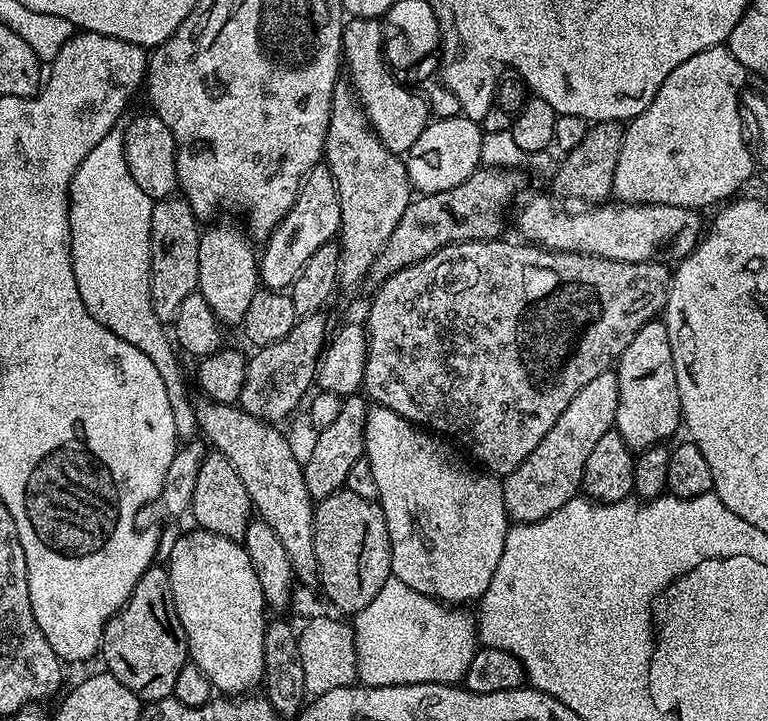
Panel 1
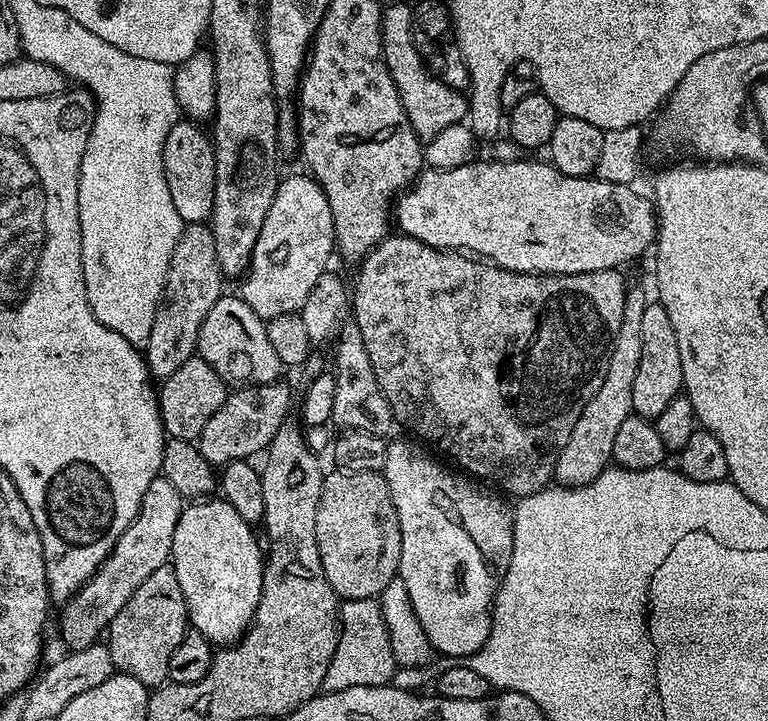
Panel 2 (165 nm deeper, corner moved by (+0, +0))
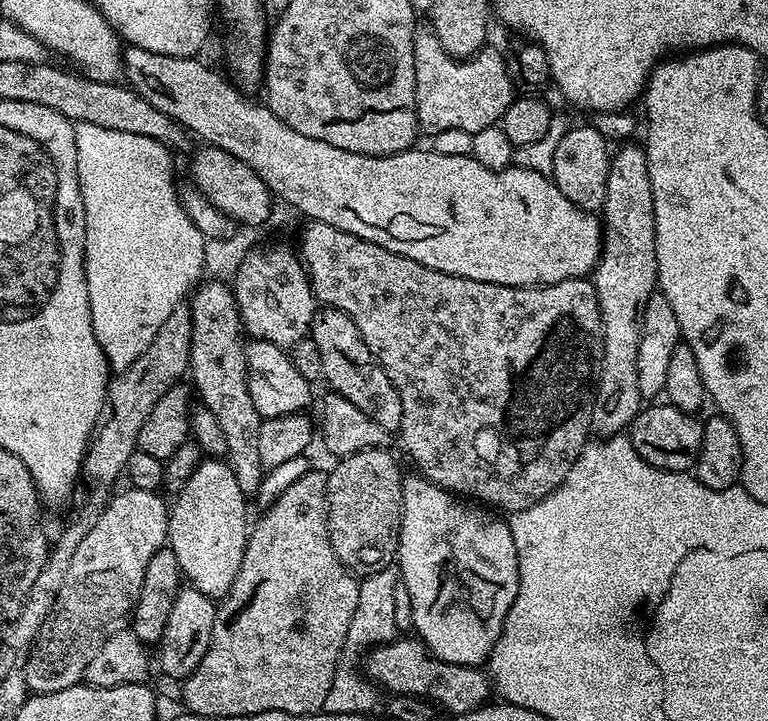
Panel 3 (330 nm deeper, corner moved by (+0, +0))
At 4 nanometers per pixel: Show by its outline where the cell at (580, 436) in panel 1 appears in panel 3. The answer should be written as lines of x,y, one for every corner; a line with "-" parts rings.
628,142
611,153
602,209
602,251
594,269
596,297
600,303
600,325
604,335
600,381
592,407
593,433
607,438
623,433
640,413
638,390
638,342
646,302
657,291
656,219
648,169
648,153
636,142

